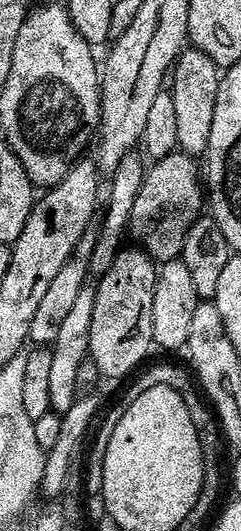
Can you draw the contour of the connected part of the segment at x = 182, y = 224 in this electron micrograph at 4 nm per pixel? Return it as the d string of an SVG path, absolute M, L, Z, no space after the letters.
M175 150L164 158L153 161L145 169L136 202L132 202L128 236L131 241L134 239L139 244L139 249L146 248L142 249L145 255L155 261L181 257L184 234L188 234L188 226L192 226L192 222L200 215L198 207L201 204L203 207L204 190L200 185L199 173L198 176L194 173L194 164L196 162L193 157Z

